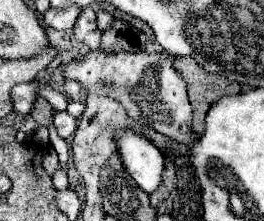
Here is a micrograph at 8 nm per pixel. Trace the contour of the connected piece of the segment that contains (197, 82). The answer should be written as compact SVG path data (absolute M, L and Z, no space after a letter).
M176 57L174 69L186 79L188 83L188 97L194 107L194 131L198 135L204 133L204 117L212 103L226 95L238 95L240 85L228 81L222 75L206 73L194 59L190 57Z

